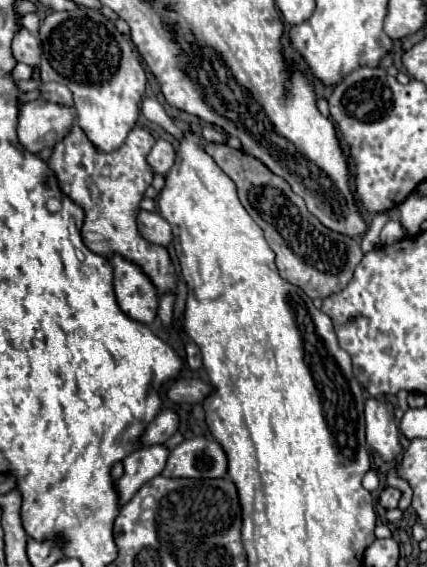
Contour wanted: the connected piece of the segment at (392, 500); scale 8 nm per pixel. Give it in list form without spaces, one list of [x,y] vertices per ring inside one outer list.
[[[386,487],[382,493],[380,493],[380,505],[384,509],[394,509],[398,507],[398,499],[400,499],[400,491],[394,489],[394,487]]]

